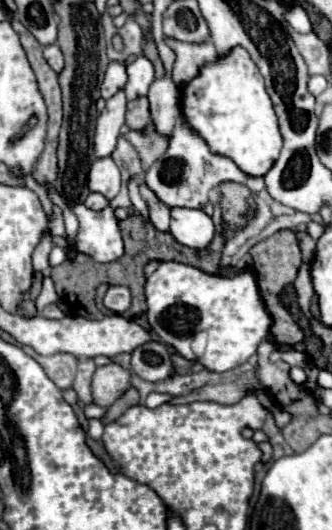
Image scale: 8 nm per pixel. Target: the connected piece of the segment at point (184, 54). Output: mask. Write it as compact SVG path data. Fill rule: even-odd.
M165 37L165 43L177 53L177 61L173 65L173 81L177 85L185 85L193 75L197 75L201 63L207 63L213 59L213 47L211 45L191 45L177 39Z

